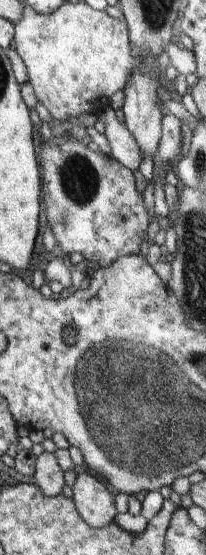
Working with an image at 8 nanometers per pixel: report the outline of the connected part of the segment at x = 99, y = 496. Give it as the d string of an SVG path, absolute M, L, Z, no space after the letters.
M81 472L72 487L73 500L79 516L85 520L89 528L105 528L113 522L117 514L115 509L114 495L100 482L87 474Z

